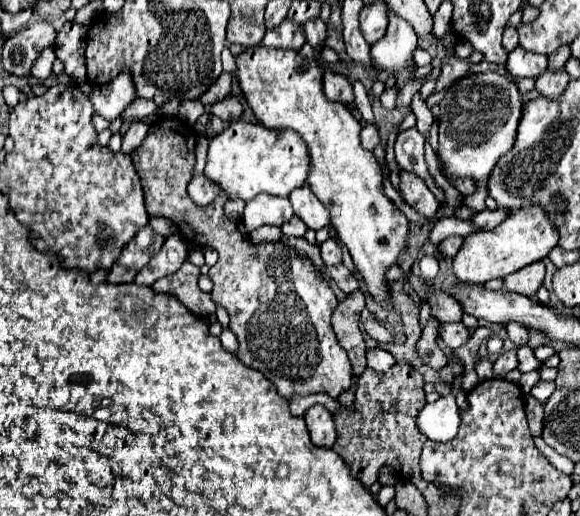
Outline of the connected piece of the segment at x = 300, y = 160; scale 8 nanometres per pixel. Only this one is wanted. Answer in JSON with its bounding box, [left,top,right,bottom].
[205,122,307,202]

